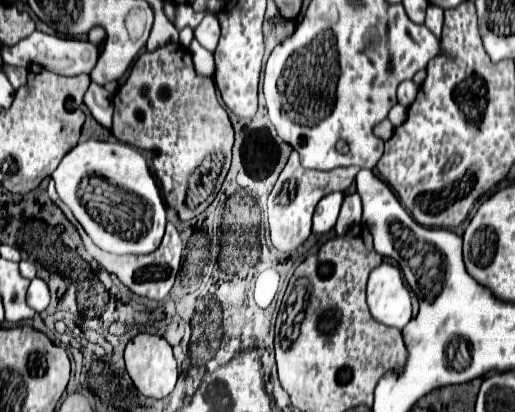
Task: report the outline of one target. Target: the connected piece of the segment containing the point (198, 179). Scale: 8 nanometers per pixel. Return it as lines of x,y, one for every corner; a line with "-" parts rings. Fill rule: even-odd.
169,43
153,53
145,51
139,55
131,67
129,79
119,87
117,99
119,105
113,115
113,135
137,149
155,151
157,157
153,159
153,171
161,183
163,199
169,207
173,207
179,215
185,215
185,219
203,213
219,191
221,175
207,169
195,169
213,153
221,151
223,155
231,155
233,147
233,127
225,107
215,97
213,81
197,75
187,49
179,43
-
163,81
167,83
163,85
-
193,171
197,175
193,175
187,191

